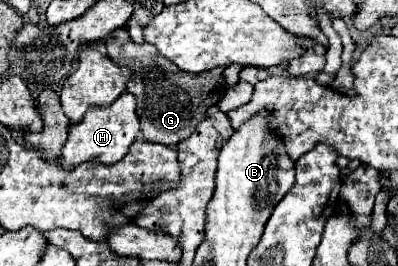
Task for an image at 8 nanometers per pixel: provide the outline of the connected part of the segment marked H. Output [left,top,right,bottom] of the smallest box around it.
[58,92,140,168]

